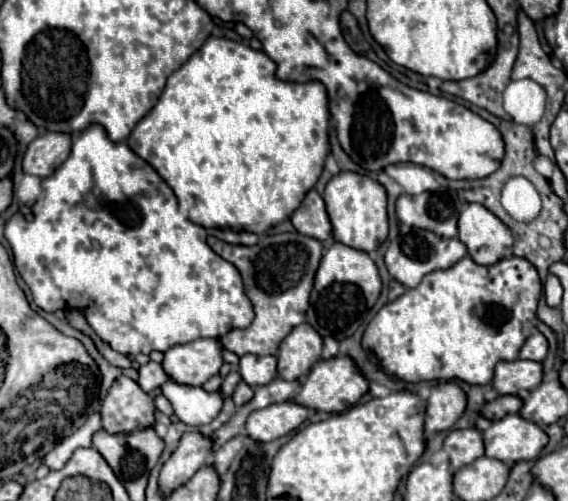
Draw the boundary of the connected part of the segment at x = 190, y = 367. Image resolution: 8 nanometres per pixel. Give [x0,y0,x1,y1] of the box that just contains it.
[161,338,223,384]

